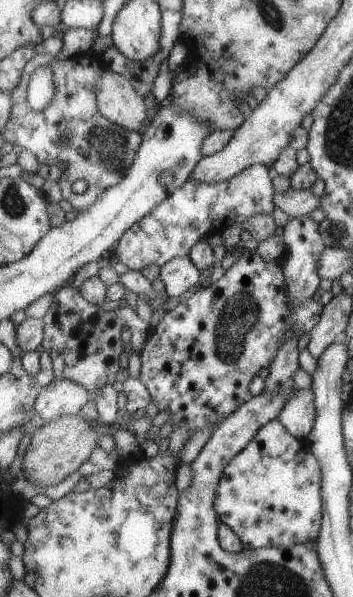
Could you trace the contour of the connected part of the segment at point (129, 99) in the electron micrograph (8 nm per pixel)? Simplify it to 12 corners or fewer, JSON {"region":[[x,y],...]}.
{"region":[[106,67],[96,92],[101,113],[131,131],[148,112],[133,81]]}

